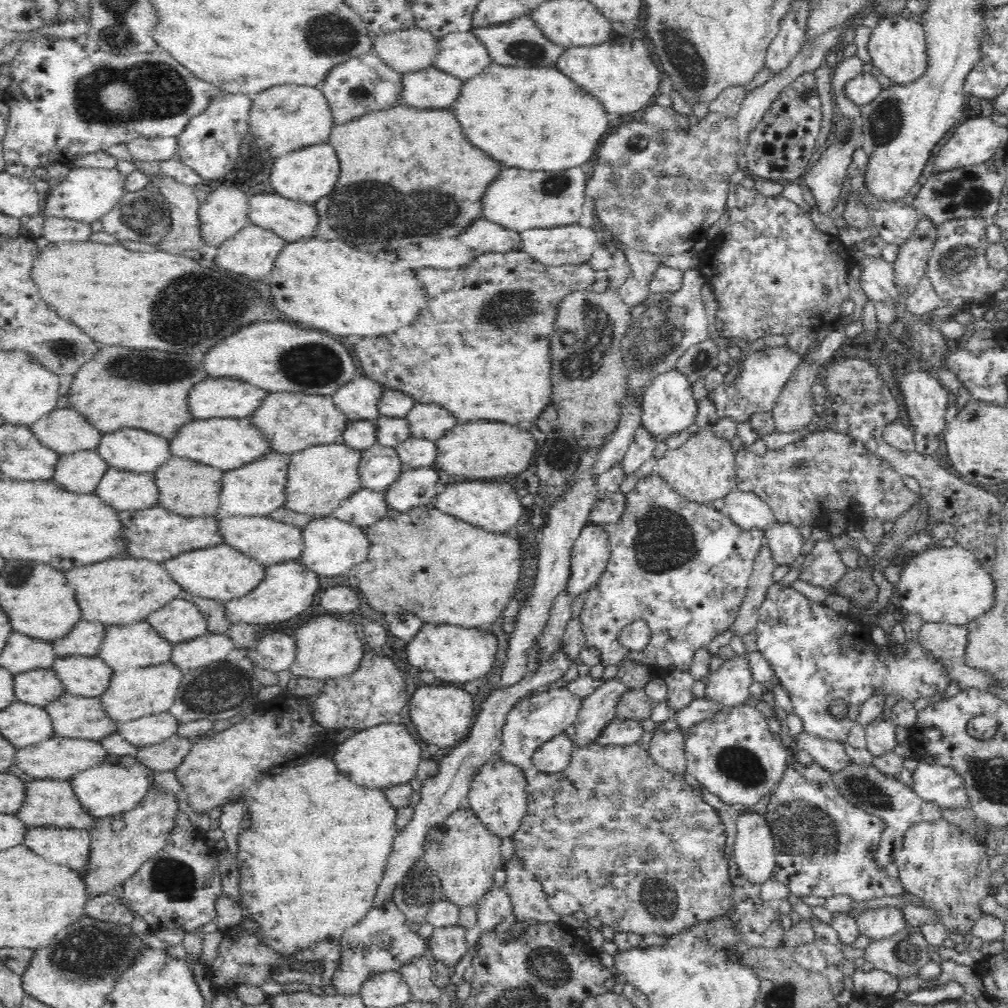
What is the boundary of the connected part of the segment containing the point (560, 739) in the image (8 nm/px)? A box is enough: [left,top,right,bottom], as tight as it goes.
[532,732,576,774]

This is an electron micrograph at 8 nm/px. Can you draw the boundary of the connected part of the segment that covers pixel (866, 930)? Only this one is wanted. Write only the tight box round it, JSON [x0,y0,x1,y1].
[854,907,907,941]

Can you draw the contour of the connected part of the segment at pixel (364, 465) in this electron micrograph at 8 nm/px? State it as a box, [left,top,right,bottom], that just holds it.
[358,443,405,491]

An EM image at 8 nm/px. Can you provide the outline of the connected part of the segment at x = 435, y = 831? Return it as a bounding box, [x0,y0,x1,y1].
[424,805,503,908]

